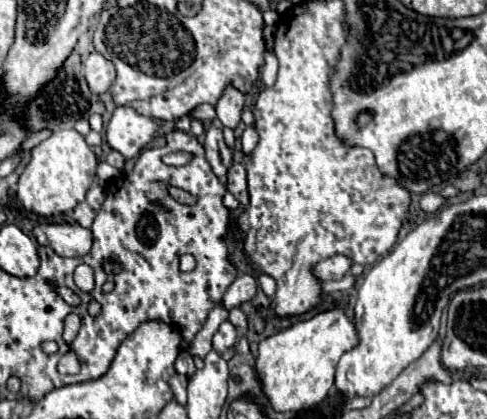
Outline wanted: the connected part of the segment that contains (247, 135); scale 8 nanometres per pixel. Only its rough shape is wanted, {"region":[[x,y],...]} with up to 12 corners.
{"region":[[253,127],[243,131],[243,153],[251,155],[257,145]]}

